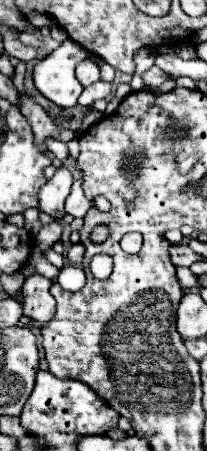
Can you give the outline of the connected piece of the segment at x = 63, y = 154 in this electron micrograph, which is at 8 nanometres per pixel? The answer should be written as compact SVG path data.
M47 138L47 140L45 140L45 146L47 146L47 150L51 150L51 152L55 154L55 158L59 158L59 160L67 158L67 154L69 154L67 144L65 144L65 142L59 142L59 140L55 140L55 138Z

